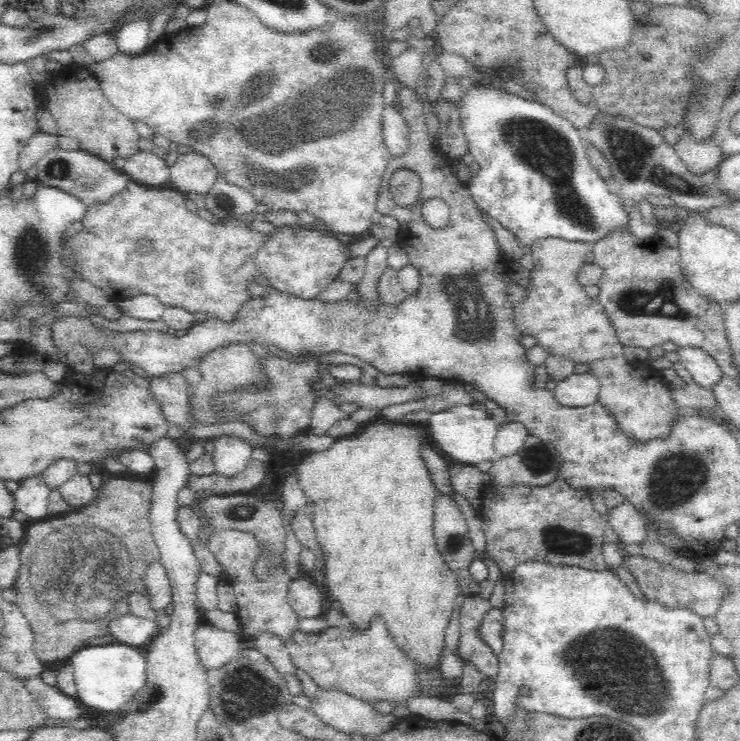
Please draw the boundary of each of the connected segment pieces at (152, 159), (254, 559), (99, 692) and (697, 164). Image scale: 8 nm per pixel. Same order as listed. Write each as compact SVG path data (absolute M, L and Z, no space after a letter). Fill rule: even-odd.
M140 152L132 158L128 158L120 172L126 174L132 182L138 182L140 186L146 186L146 188L148 186L158 188L170 180L170 168L168 168L166 160L162 160L154 154L148 154L148 152Z
M230 530L230 532L216 534L210 540L208 550L214 552L214 556L224 568L226 584L234 592L236 614L238 614L242 632L246 636L258 630L268 630L280 640L286 640L292 634L296 634L296 622L300 618L292 612L292 606L288 606L288 590L294 580L288 576L286 562L282 554L274 550L272 542L266 542L266 538L258 538L256 534Z
M124 644L90 646L76 652L68 662L74 668L78 700L82 700L90 708L104 710L104 712L118 712L148 682L148 668L146 668L144 654L138 648L130 648Z
M688 134L680 136L678 144L674 144L674 152L686 168L686 172L698 182L700 178L708 176L710 170L716 170L724 162L724 156L716 146L716 140L706 142L706 146L698 146L692 142L692 138L688 138Z

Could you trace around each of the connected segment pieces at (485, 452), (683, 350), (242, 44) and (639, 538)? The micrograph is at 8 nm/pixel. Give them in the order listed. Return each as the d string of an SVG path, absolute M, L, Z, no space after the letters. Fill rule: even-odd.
M450 406L442 412L436 412L426 422L428 438L434 444L434 450L440 450L454 462L462 462L468 466L476 466L484 460L494 462L494 438L496 438L496 424L486 410L474 410L472 406Z
M680 346L678 358L680 358L680 364L684 364L684 368L692 374L692 378L694 378L692 382L696 382L698 386L702 386L706 390L710 390L714 384L718 384L718 380L724 376L718 360L714 360L714 356L702 348Z
M222 2L222 4L208 4L204 6L208 10L208 22L198 28L186 28L176 36L162 36L150 50L136 58L128 58L124 52L118 56L102 62L102 64L92 64L88 66L88 72L92 74L92 80L98 82L106 94L106 100L110 100L122 114L132 118L134 122L144 122L148 124L156 138L164 142L166 146L188 146L192 152L198 152L206 156L214 168L218 170L220 178L226 178L232 186L242 188L248 192L258 204L270 206L270 210L286 210L286 212L298 212L306 210L316 220L324 220L326 226L332 232L354 236L356 240L364 238L372 226L370 218L378 206L378 196L382 192L382 178L388 168L390 154L384 146L382 138L382 112L384 112L384 82L390 78L390 68L388 62L384 62L382 54L376 50L376 40L364 30L362 22L358 20L338 20L326 34L320 36L302 36L302 38L284 38L280 34L270 34L266 26L244 6L238 2ZM328 78L336 78L340 82L324 82ZM262 110L286 110L286 114L262 114Z
M624 500L608 510L608 522L616 530L616 534L630 546L632 554L640 552L640 544L648 538L648 532L642 526L642 516L636 512L634 504Z

